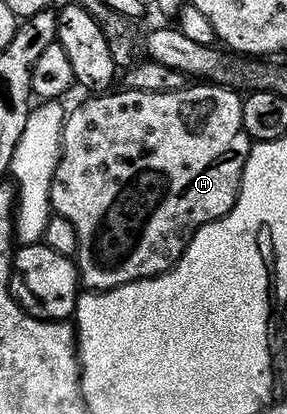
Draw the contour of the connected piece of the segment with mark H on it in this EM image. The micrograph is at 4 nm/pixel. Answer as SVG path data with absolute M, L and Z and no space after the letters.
M193 82L190 86L183 86L179 90L174 92L144 92L143 90L131 90L125 88L117 92L118 90L109 90L104 94L93 94L85 100L82 104L77 104L72 109L68 109L65 117L65 124L62 126L62 140L61 140L61 157L54 172L54 180L50 186L50 202L52 204L52 211L56 215L62 216L67 221L71 222L71 226L74 227L75 234L77 235L77 253L75 255L75 263L77 265L77 271L81 277L81 283L86 289L96 290L97 292L105 292L109 288L115 286L123 286L124 284L130 284L136 280L148 280L150 276L158 276L161 272L168 272L170 268L176 264L177 259L185 253L185 248L191 242L191 238L205 225L212 220L218 220L223 218L230 210L235 206L237 201L237 195L241 189L241 175L243 174L243 166L247 162L249 157L249 149L251 147L251 141L249 135L245 133L245 127L243 126L243 110L241 109L242 97L238 95L232 88L224 88L221 84L210 84L208 82Z

